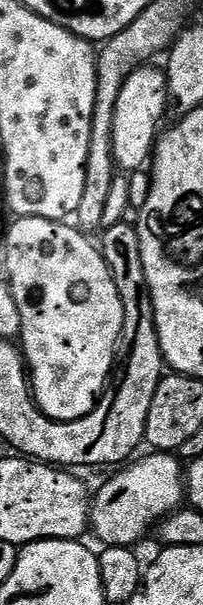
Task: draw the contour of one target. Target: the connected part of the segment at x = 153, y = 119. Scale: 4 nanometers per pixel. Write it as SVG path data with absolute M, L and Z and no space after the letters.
M146 64L133 70L131 76L127 76L119 92L119 100L115 100L113 155L118 171L137 170L144 162L146 165L152 159L159 131L162 129L161 118L166 117L167 104L168 80L164 69L156 70L153 64Z

